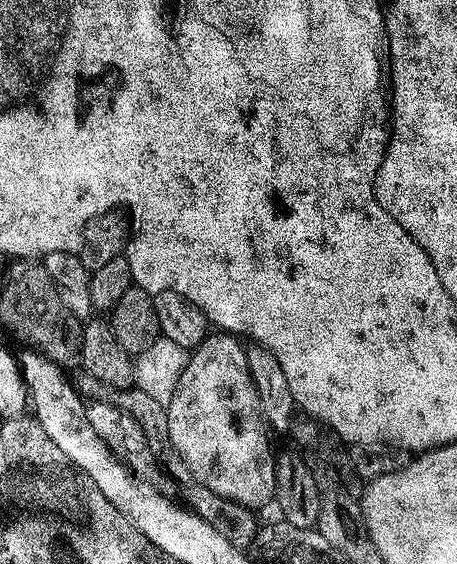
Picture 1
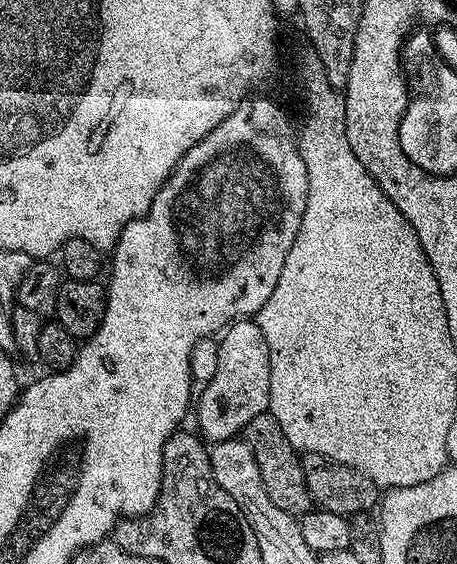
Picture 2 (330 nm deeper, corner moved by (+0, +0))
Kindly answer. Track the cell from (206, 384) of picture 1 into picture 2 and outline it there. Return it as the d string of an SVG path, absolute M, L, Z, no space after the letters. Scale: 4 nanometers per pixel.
M245 318L229 324L218 343L218 374L203 385L204 393L201 396L199 393L194 408L194 416L196 412L200 419L199 435L208 442L239 437L249 422L268 411L270 394L270 350L266 346L266 334L262 334L255 319Z

